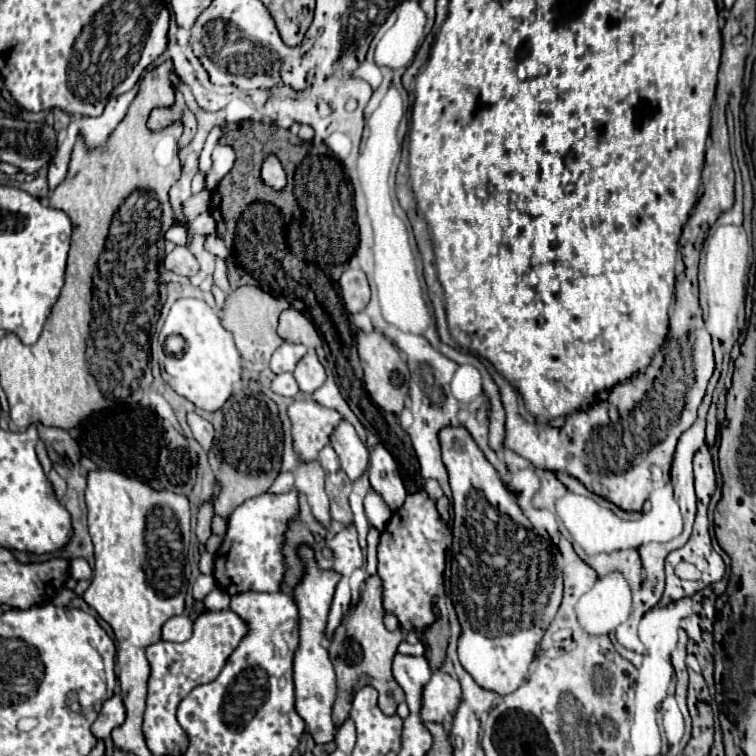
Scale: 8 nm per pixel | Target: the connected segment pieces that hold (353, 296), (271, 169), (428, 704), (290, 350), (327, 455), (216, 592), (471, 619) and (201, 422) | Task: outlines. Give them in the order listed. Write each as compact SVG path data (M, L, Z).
M351 263L347 267L347 271L339 279L339 287L341 287L343 303L345 303L345 307L347 307L349 313L359 313L359 311L363 311L367 307L371 291L369 291L367 277L361 271L359 265Z
M269 155L261 165L261 181L267 187L273 187L275 191L281 191L285 187L285 169L281 161L275 155Z
M437 669L431 673L425 691L421 691L421 717L425 721L443 723L447 713L455 713L461 701L461 687L459 681L447 675L445 671Z
M283 343L271 357L271 371L273 373L285 373L293 371L295 365L305 357L307 347L297 343Z
M323 447L321 451L319 451L319 463L321 463L321 467L327 471L327 473L335 473L335 471L339 471L339 457L337 457L337 453L331 449L331 447Z
M215 587L207 597L205 597L205 609L207 611L225 611L229 609L229 595L225 595L225 591L221 591L219 587Z
M445 427L439 433L443 463L449 473L453 493L453 547L451 547L451 601L461 625L459 661L463 669L485 689L499 695L513 693L527 677L535 651L555 617L561 597L563 579L555 565L551 543L543 539L523 515L521 507L505 489L495 467L485 459L473 437L463 427Z
M187 413L187 423L189 423L189 427L191 427L191 431L193 431L193 437L197 439L197 443L205 449L205 451L209 451L209 447L211 447L211 443L213 443L213 425L207 421L207 419L203 419L201 415L197 415L197 413Z

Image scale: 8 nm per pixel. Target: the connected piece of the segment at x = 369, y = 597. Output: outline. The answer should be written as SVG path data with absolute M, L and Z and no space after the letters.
M373 575L367 579L361 601L343 619L329 647L329 655L337 673L337 699L333 705L333 721L337 727L345 723L345 719L349 717L353 695L365 685L377 689L379 709L385 715L395 715L397 705L405 701L405 693L401 691L399 683L391 675L391 663L399 643L407 639L409 631L401 631L401 627L397 631L387 631L383 617L385 617L385 609L381 607L381 579L379 575Z

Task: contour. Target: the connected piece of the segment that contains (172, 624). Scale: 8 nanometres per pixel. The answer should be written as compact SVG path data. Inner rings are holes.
M187 615L171 617L165 621L165 625L161 629L161 639L171 641L171 643L187 641L191 637L191 627L193 627L193 621Z

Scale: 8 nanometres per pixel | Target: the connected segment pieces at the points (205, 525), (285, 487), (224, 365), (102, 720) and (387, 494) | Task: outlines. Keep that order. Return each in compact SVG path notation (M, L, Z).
M213 501L205 503L201 509L199 509L199 515L197 515L197 539L199 543L205 543L211 535L211 517L213 517Z
M281 473L275 481L273 481L273 485L269 487L269 491L267 493L275 493L275 495L279 495L279 493L289 493L289 491L293 491L293 475L291 473Z
M177 299L165 319L165 325L159 333L159 343L165 341L167 335L181 335L185 339L185 351L181 357L165 355L159 359L163 379L189 399L195 407L205 411L217 411L229 399L233 385L241 379L241 355L235 347L233 335L223 329L219 315L201 299Z
M117 693L101 705L101 711L99 711L91 731L95 737L107 739L115 727L123 725L123 721L125 721L125 705L123 705L121 695Z
M377 445L371 449L369 483L371 483L371 489L381 495L381 499L387 503L391 511L397 511L407 497L397 463L383 445Z

